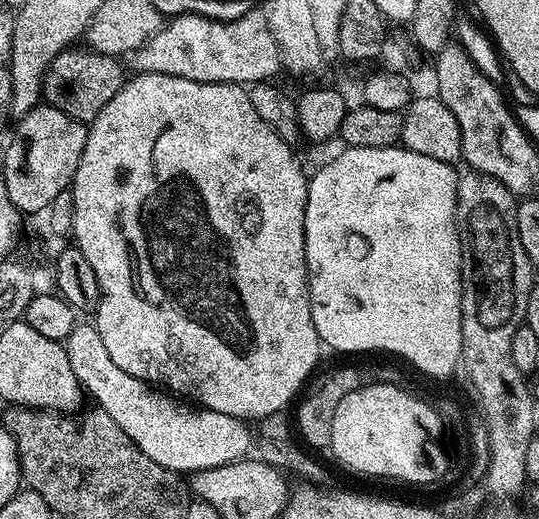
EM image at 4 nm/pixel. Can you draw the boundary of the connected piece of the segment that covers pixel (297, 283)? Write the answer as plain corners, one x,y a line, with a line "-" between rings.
138,73
133,77
135,79
127,78
123,82
120,93
116,93
116,97
112,97
112,101
108,101
108,105
104,105
88,124
84,153
72,184
76,205
72,243
92,264
102,290
92,323
97,327
113,364
132,377
151,385
161,385
175,396
243,421
257,421
277,411
286,411
289,403
295,402
294,394
313,373
318,354
324,351
312,321
310,286
306,276
304,221
310,188
308,171
294,156
295,148
284,142
276,129
256,113
245,86
188,81
164,73

